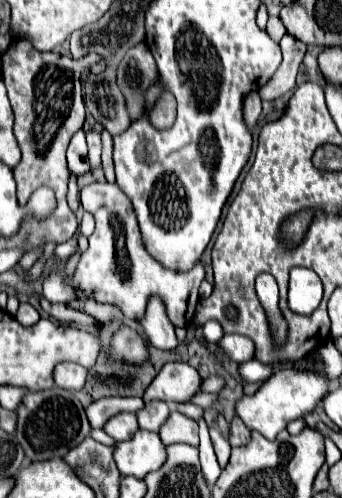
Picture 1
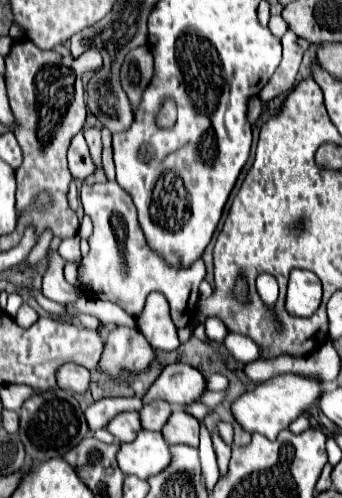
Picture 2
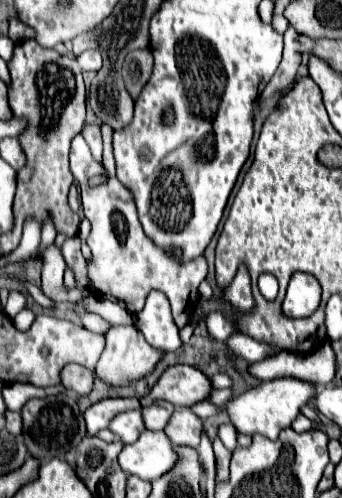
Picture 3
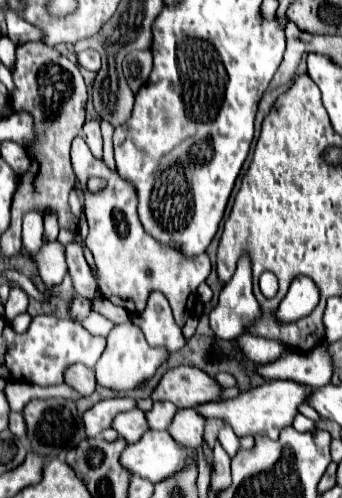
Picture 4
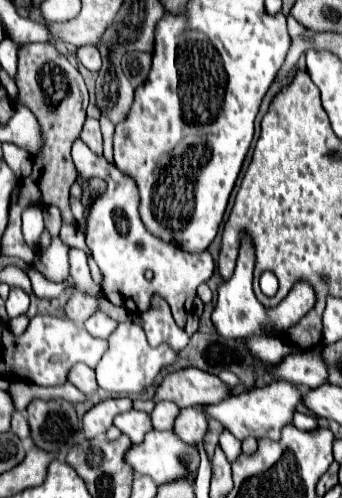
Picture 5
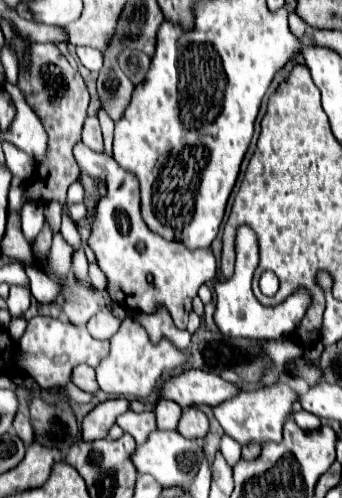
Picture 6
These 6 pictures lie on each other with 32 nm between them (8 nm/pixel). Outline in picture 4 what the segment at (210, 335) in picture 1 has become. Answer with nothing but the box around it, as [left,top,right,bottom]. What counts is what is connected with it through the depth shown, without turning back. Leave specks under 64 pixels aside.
[210,258,260,340]

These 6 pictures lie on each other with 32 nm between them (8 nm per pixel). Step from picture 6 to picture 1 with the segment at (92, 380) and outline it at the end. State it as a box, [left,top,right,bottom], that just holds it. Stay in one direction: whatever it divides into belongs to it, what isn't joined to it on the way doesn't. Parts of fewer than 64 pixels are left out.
[54,362,86,390]

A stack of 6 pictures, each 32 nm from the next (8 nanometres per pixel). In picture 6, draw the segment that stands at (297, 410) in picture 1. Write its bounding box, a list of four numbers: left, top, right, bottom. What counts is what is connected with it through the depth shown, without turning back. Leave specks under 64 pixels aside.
[212,382,298,446]

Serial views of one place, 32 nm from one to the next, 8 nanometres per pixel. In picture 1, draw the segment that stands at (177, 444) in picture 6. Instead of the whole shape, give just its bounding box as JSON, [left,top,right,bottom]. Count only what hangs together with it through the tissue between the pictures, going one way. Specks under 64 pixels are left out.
[114,430,166,478]

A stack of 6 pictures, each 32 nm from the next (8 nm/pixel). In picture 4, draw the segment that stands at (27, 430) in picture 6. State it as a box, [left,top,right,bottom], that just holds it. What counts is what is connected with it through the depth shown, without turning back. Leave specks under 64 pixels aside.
[8,412,26,438]

